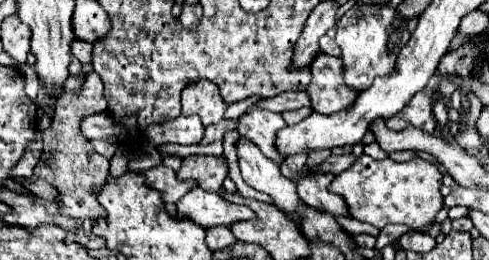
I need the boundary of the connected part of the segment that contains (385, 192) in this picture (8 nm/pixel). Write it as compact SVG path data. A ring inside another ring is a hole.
M362 155L350 169L336 175L328 189L330 193L344 197L348 217L356 221L372 223L378 229L386 227L388 223L404 223L412 229L420 229L432 223L436 213L442 209L440 179L442 173L436 169L436 165L420 157L414 157L406 163L396 163L392 159L376 161L368 155Z

